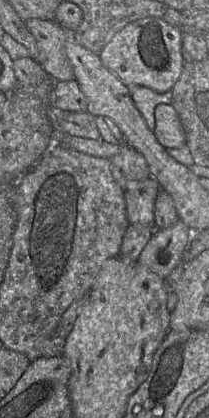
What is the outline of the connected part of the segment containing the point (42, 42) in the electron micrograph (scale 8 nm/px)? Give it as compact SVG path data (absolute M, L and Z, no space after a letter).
M32 18L24 22L34 36L38 55L35 59L55 81L74 79L73 68L65 52L65 31L55 21Z

